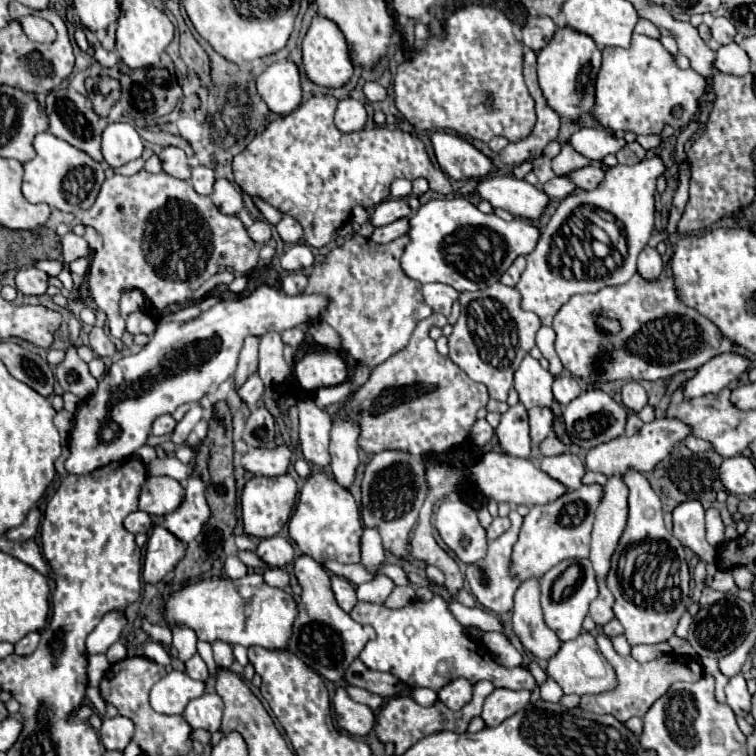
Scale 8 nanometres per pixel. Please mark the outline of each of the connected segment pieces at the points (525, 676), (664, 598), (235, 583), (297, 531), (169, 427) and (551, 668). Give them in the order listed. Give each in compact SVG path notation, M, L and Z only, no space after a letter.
M435 594L429 602L413 602L401 610L389 610L381 604L357 602L351 618L359 624L373 626L377 632L377 638L369 642L359 656L363 664L371 670L389 672L411 688L431 688L437 692L455 678L467 678L471 684L489 680L495 684L495 688L509 690L533 690L537 686L535 678L525 668L499 666L479 640L469 638L439 594Z
M627 470L623 482L629 488L629 520L611 558L607 586L615 596L615 618L625 628L631 646L667 642L689 602L689 568L683 544L663 524L663 504L637 470Z
M253 572L245 578L231 580L231 578L207 578L201 582L187 584L179 592L171 594L165 602L165 618L171 624L187 626L197 632L199 640L215 642L223 640L227 644L241 644L249 646L263 646L271 650L285 648L293 622L297 618L297 602L291 594L281 588L273 588L265 584L263 576Z
M315 472L313 476L309 476L299 492L299 502L289 522L289 536L301 548L301 552L321 564L327 560L355 564L361 556L361 534L363 526L360 509L357 508L351 492L341 490L341 486L337 486L337 482L333 482L333 478L325 472Z
M159 416L155 422L153 422L153 430L151 430L151 434L155 434L155 436L165 436L165 434L171 434L173 430L175 430L175 426L177 426L177 420L173 418L173 416Z
M581 632L575 640L563 642L561 650L549 660L547 674L561 686L563 694L577 694L577 696L603 694L603 692L609 692L609 690L615 690L617 688L615 670L603 658L603 654L599 654L595 636L589 634L589 632Z

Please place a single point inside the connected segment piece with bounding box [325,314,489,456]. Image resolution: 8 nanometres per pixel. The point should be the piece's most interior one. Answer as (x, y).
(418, 401)

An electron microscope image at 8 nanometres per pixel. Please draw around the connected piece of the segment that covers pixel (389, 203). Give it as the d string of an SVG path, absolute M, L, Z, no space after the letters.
M385 200L373 212L373 226L387 226L399 218L409 218L413 210L409 208L407 200Z

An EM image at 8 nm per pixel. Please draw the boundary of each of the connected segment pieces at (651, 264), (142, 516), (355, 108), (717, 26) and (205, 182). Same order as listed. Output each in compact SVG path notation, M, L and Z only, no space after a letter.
M643 248L643 252L639 254L639 274L647 280L647 282L653 282L659 278L663 270L663 262L661 262L661 256L655 248Z
M131 512L127 518L125 518L125 528L131 532L131 534L139 534L139 532L149 532L151 530L151 516L147 512Z
M345 98L339 102L337 112L335 112L335 126L345 132L359 132L367 122L367 110L361 102L353 100L353 98Z
M715 18L713 26L711 26L711 32L713 32L713 38L719 42L719 44L729 44L733 42L737 30L735 26L727 20L727 18Z
M197 166L193 168L193 176L191 176L191 184L195 188L197 194L211 194L213 192L213 170L207 168L207 166Z

